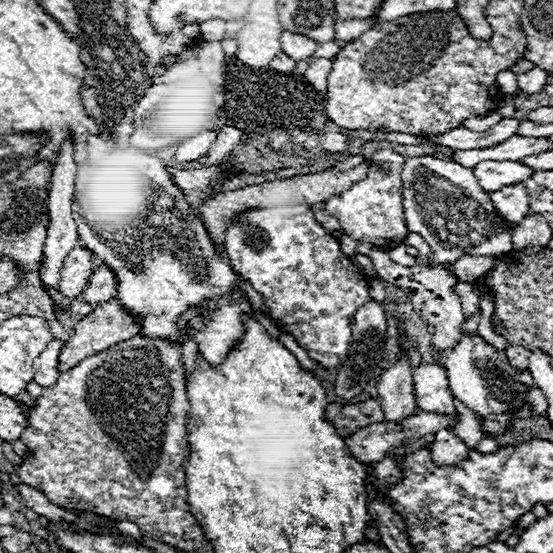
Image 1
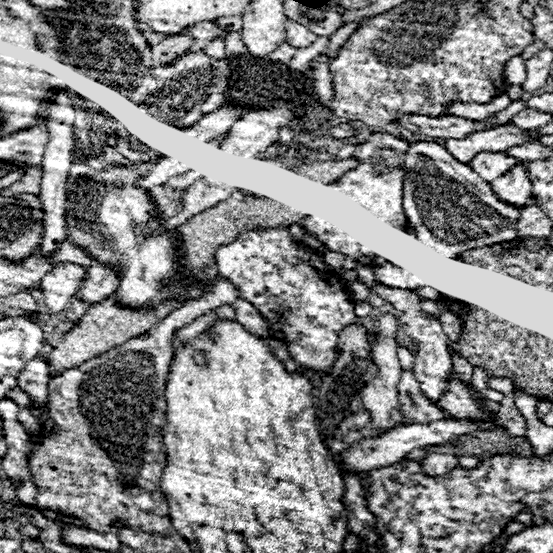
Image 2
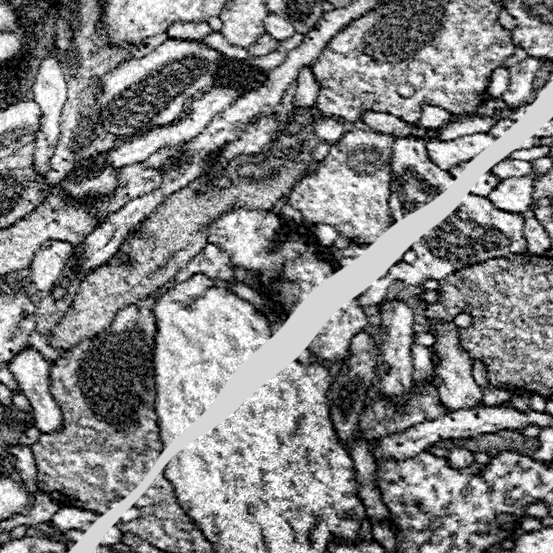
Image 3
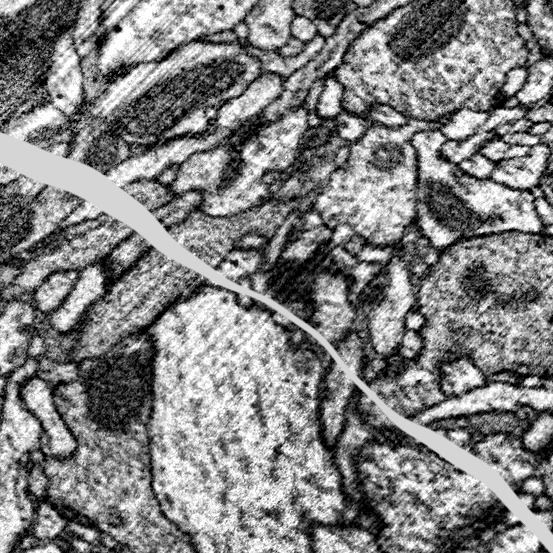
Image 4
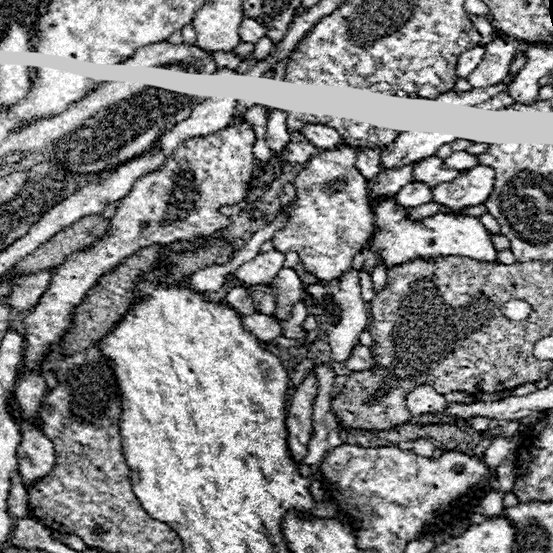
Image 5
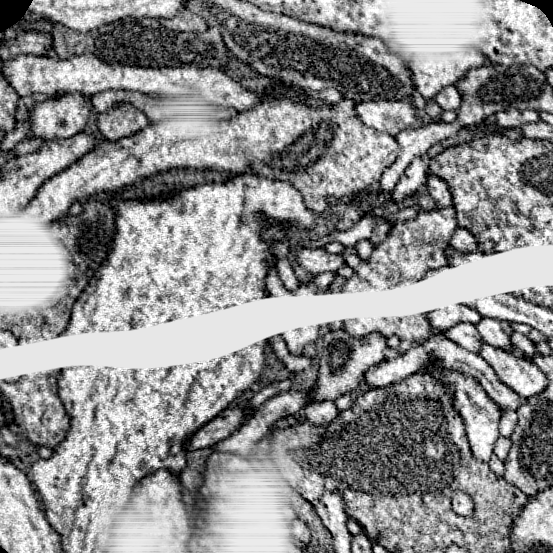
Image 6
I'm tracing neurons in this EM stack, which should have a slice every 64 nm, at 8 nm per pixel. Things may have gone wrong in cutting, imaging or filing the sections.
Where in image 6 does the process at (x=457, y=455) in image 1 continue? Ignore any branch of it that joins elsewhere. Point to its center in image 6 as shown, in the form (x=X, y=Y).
(x=300, y=531)

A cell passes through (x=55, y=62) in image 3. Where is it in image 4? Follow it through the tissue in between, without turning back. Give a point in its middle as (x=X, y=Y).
(x=65, y=79)

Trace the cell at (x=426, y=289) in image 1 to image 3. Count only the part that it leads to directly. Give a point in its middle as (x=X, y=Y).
(x=458, y=388)

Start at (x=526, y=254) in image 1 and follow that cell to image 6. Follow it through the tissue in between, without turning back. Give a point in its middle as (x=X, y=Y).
(x=396, y=462)

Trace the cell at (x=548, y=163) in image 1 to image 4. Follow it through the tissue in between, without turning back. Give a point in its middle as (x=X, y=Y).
(x=496, y=150)

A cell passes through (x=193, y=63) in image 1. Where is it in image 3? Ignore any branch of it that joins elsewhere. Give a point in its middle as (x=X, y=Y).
(x=186, y=32)

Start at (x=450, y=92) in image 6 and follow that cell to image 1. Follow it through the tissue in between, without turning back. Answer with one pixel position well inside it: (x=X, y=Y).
(x=300, y=47)

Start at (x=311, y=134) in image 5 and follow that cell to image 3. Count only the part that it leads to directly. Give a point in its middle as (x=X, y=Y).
(x=382, y=123)

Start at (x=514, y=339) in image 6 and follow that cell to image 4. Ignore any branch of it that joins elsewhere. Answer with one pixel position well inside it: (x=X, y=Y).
(x=525, y=140)

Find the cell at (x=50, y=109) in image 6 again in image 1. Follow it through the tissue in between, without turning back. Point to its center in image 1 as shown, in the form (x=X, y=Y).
(x=19, y=341)

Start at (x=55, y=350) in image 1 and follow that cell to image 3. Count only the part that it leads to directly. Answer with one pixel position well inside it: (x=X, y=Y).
(x=33, y=371)

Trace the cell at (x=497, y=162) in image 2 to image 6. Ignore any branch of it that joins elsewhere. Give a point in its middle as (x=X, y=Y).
(x=463, y=334)

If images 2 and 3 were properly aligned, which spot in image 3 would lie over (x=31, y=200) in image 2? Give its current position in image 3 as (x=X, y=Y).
(x=19, y=176)

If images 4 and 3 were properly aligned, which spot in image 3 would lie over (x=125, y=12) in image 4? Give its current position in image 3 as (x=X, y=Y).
(x=108, y=6)

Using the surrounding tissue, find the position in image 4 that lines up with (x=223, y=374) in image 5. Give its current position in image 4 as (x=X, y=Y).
(x=256, y=363)

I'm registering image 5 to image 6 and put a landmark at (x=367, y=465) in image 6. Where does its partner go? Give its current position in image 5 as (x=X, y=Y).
(x=420, y=353)

